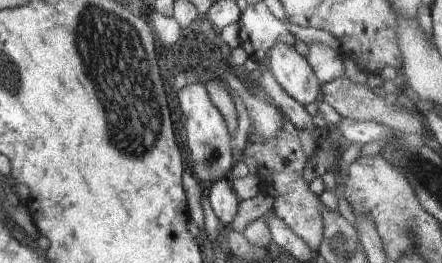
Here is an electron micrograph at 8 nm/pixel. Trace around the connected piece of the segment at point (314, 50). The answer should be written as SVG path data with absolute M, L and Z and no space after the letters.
M321 43L307 44L307 50L305 58L320 84L329 83L345 75L343 56L340 51Z

